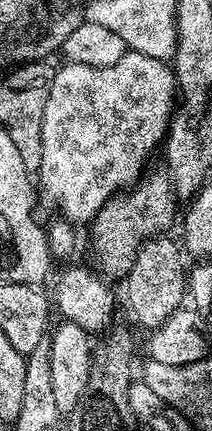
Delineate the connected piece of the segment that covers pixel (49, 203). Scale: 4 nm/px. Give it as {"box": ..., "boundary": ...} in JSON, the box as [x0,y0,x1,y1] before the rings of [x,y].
{"box":[28,45,182,236],"boundary":[[[123,45],[112,59],[105,63],[100,62],[61,62],[53,65],[48,71],[48,83],[46,84],[46,96],[42,96],[42,108],[38,112],[36,121],[36,156],[33,164],[28,167],[30,180],[31,199],[30,215],[33,223],[45,234],[50,231],[55,222],[61,222],[78,236],[84,229],[92,225],[105,210],[109,209],[120,199],[127,197],[132,189],[138,187],[159,161],[164,148],[164,141],[168,135],[168,129],[172,127],[172,121],[180,110],[182,95],[180,92],[180,80],[178,70],[167,58],[159,58],[157,54],[146,52],[137,46]]]}

